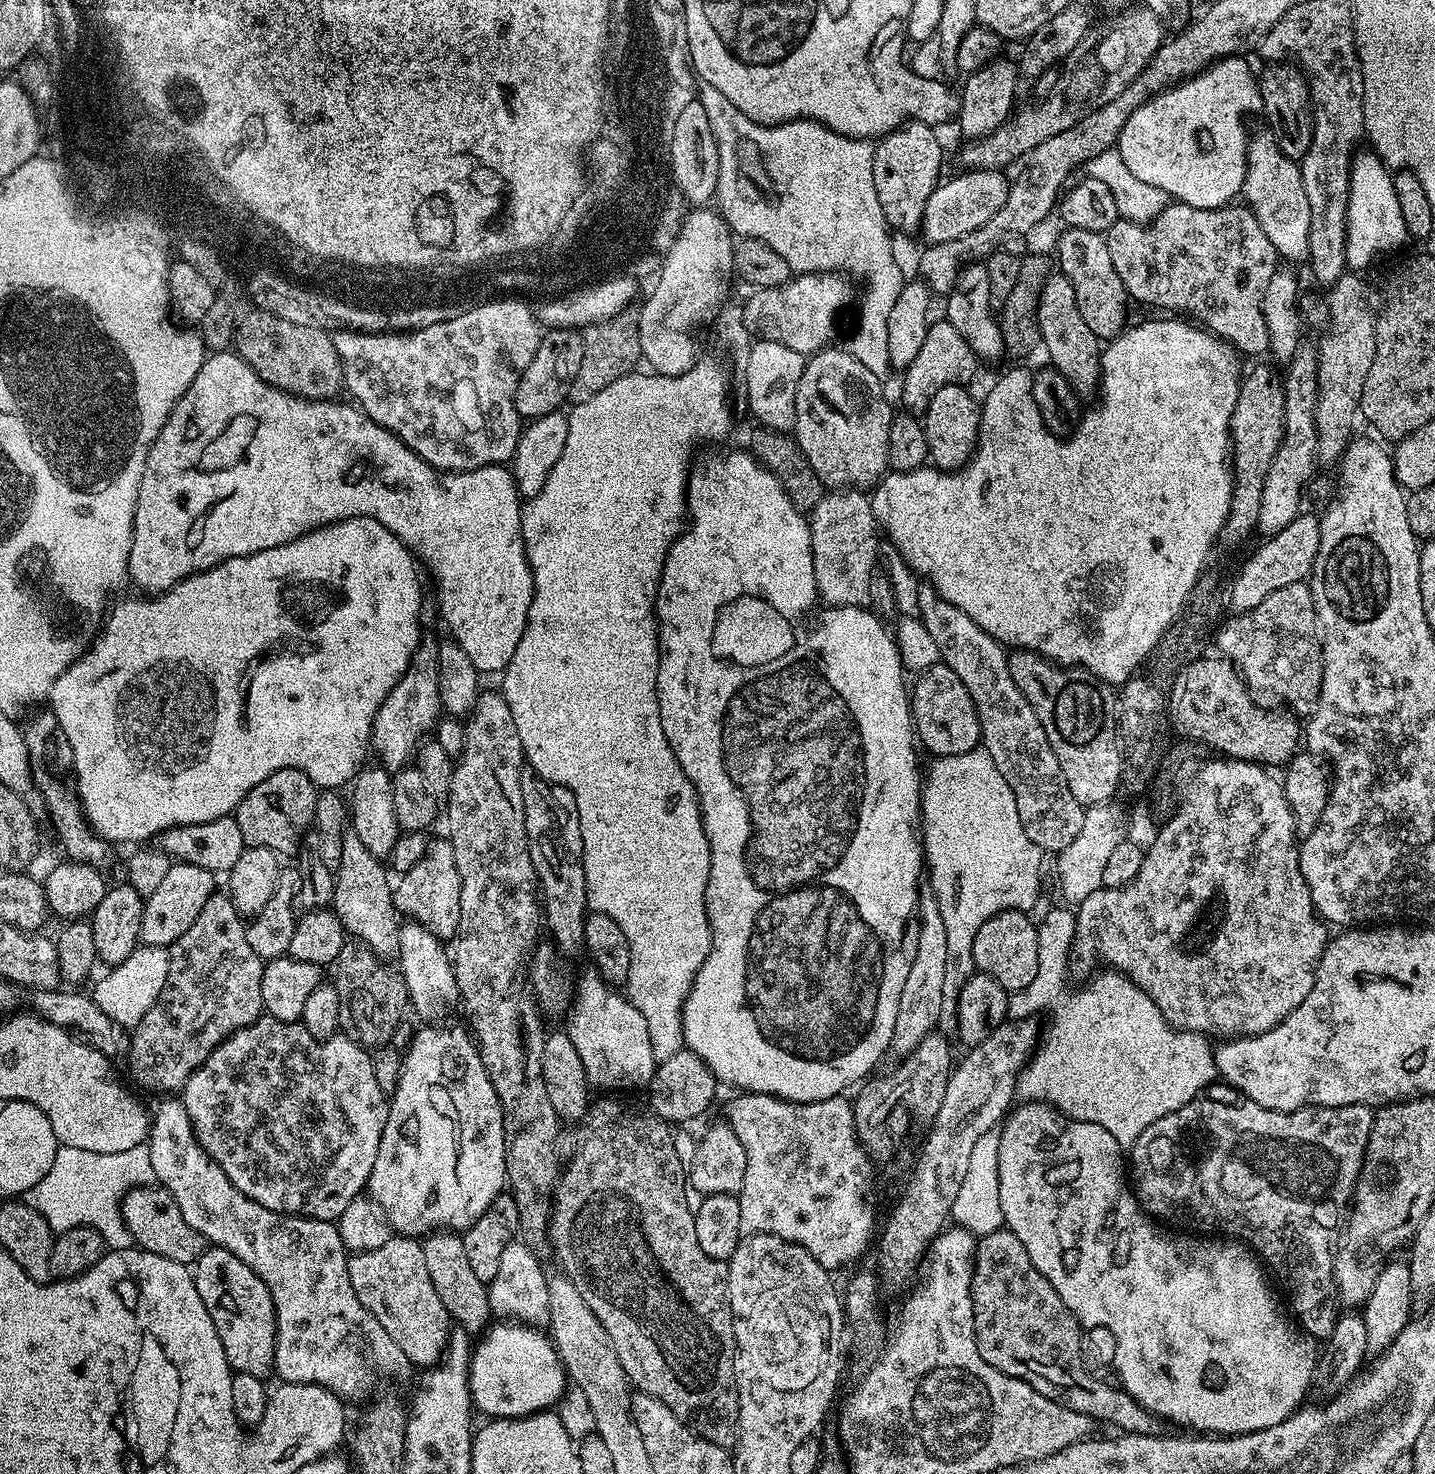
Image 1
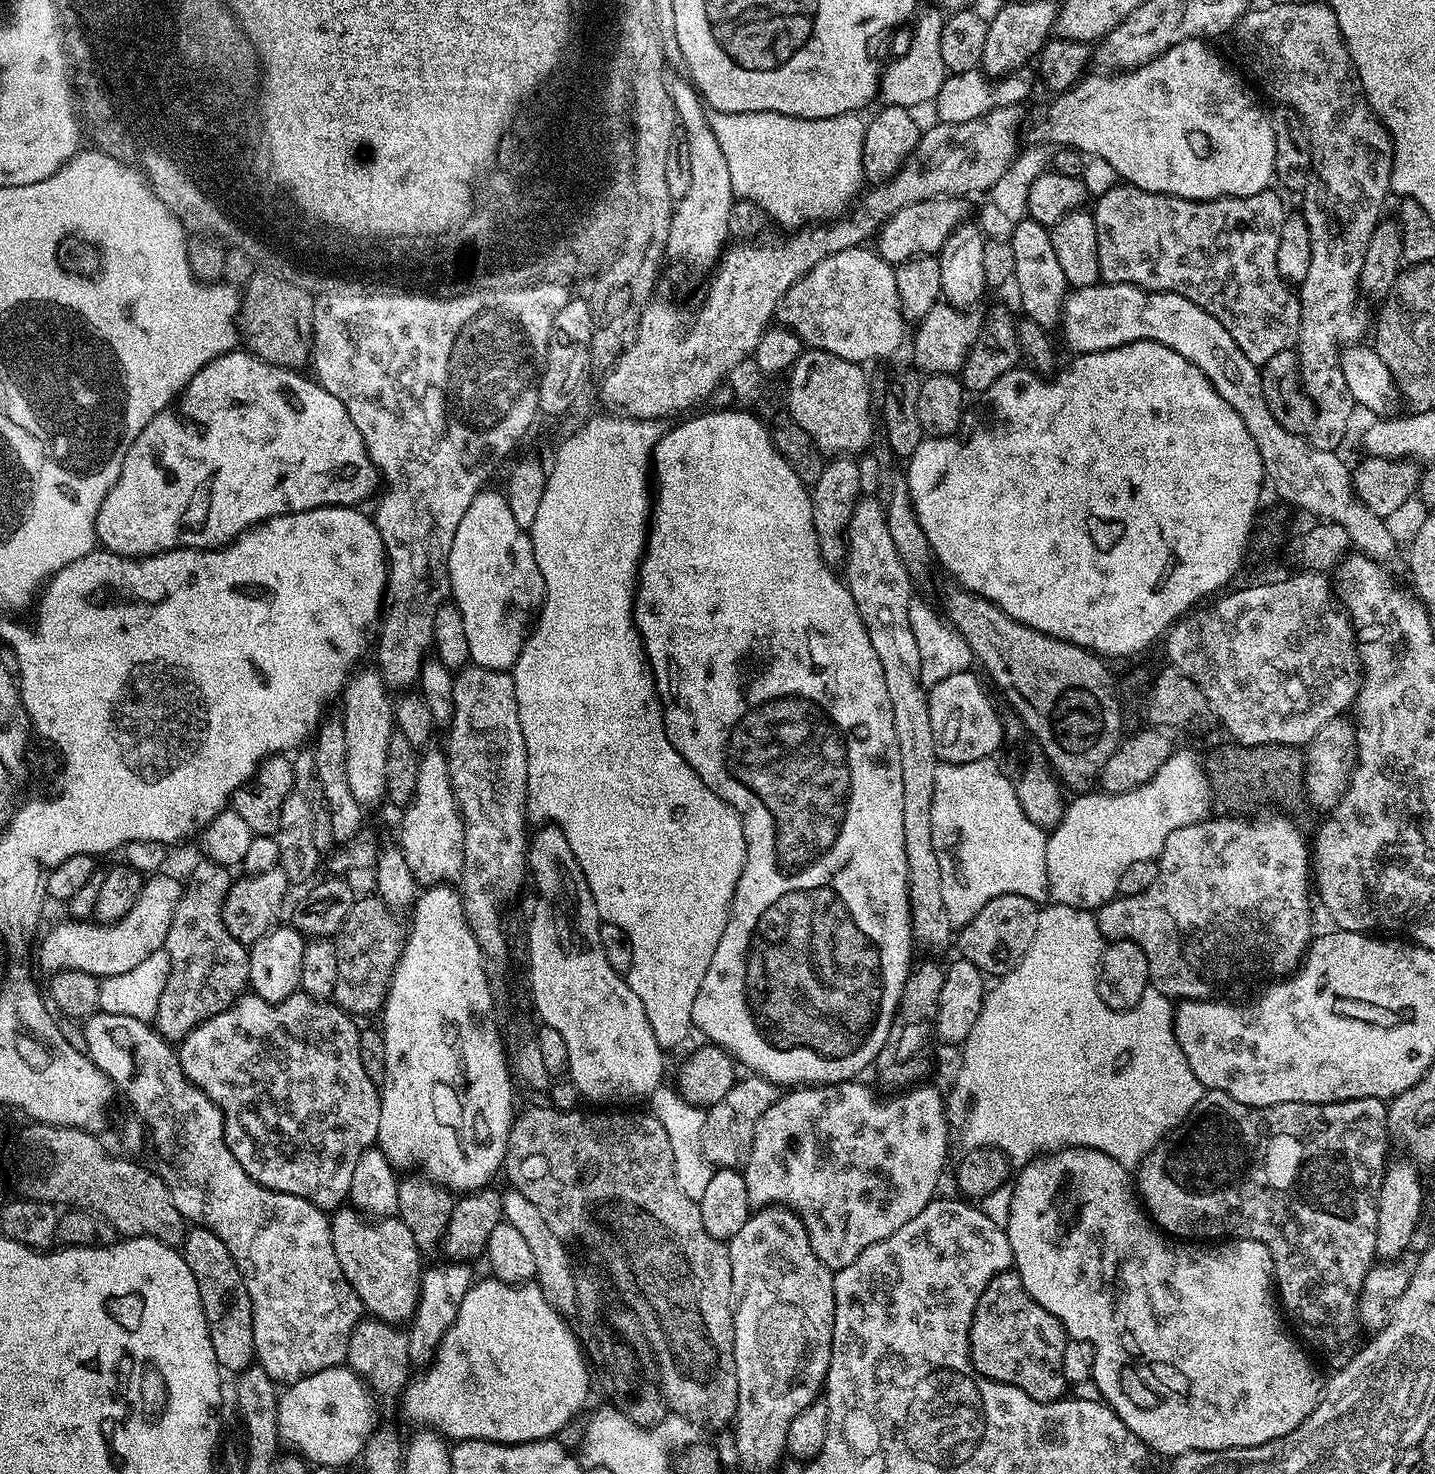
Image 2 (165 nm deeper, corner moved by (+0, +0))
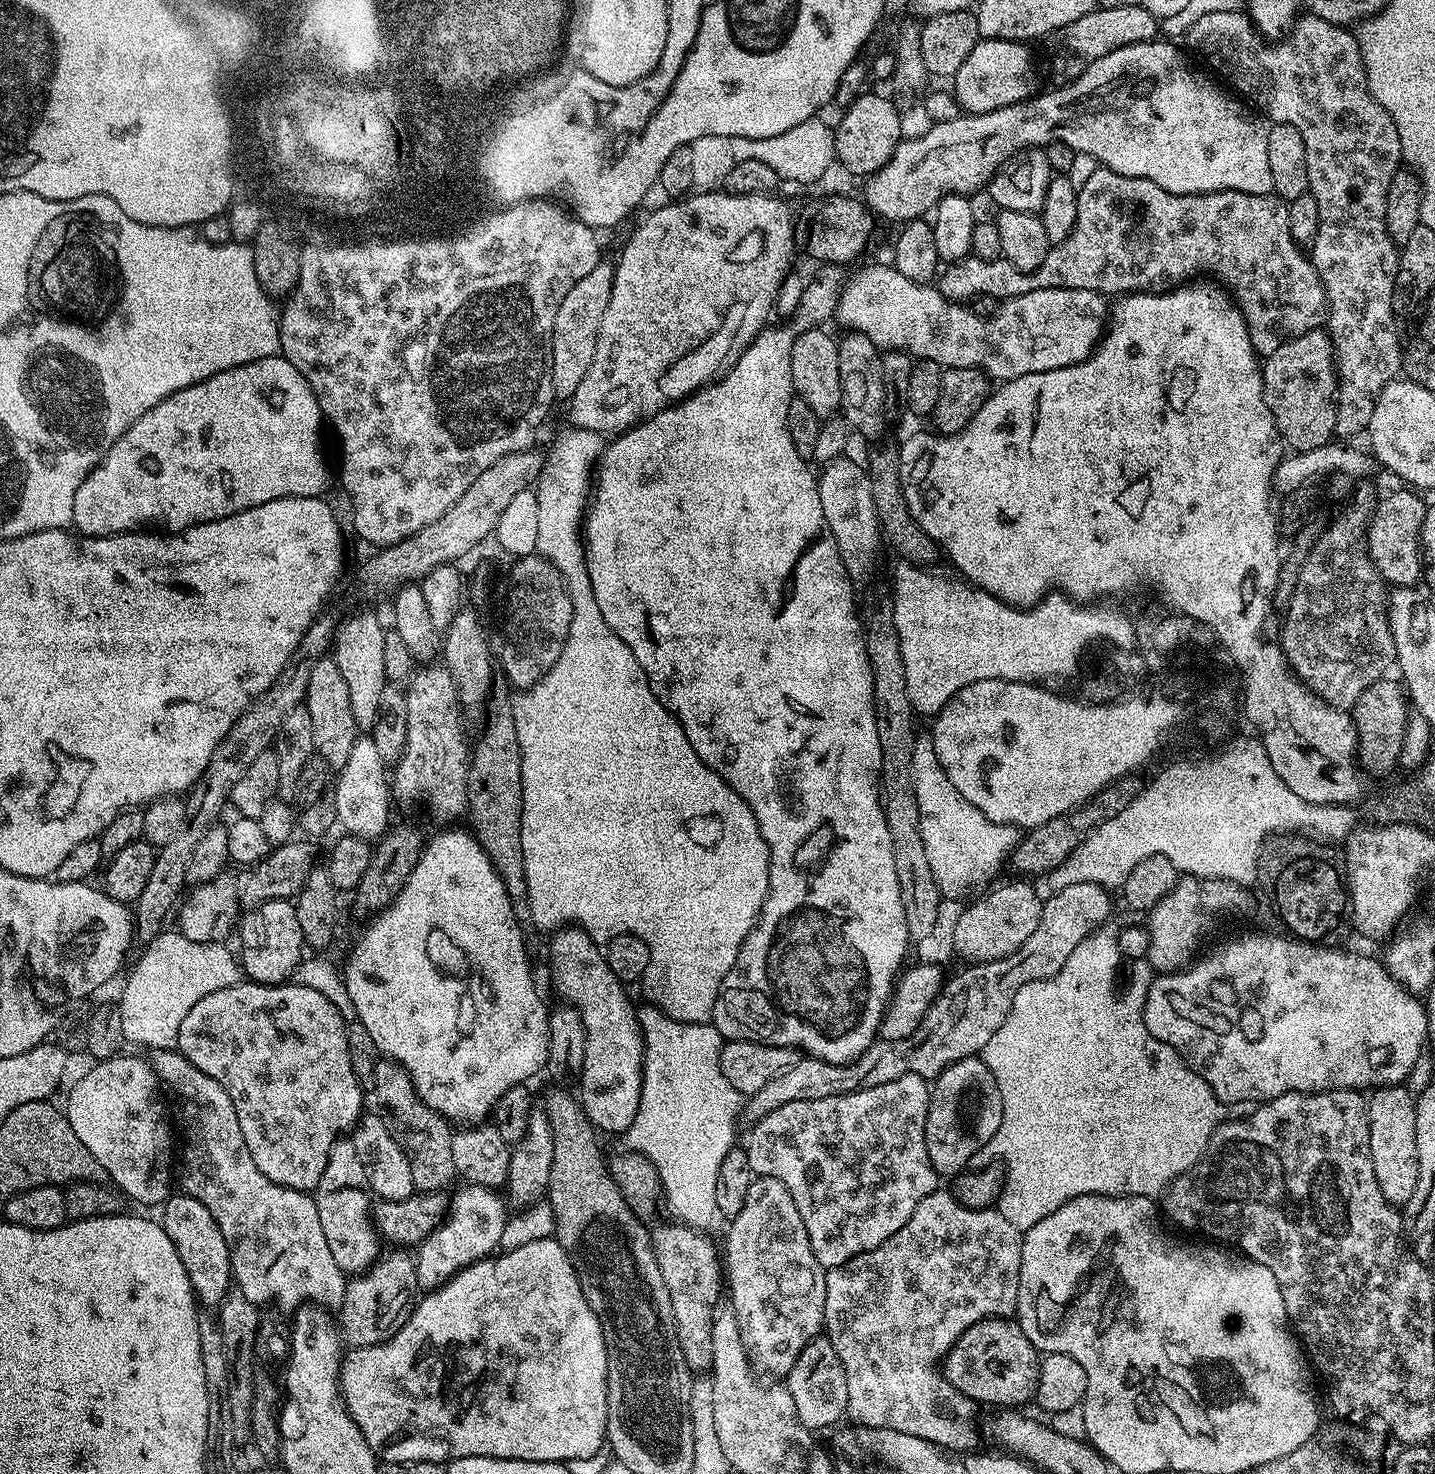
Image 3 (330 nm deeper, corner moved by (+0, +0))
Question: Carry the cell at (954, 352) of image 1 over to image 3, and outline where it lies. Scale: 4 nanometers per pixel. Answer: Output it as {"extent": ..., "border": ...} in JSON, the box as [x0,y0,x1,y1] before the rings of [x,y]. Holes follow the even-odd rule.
{"extent":[939,166,1328,358],"border":[[[1097,166],[1090,179],[1079,185],[1076,197],[1078,216],[1074,228],[1062,242],[1049,247],[1042,266],[1038,266],[1036,271],[1023,272],[1003,258],[983,260],[970,254],[961,260],[945,263],[939,269],[940,293],[953,302],[968,302],[980,295],[1011,298],[1030,294],[1039,288],[1069,288],[1094,290],[1116,298],[1121,294],[1164,290],[1195,277],[1192,275],[1196,271],[1205,272],[1221,280],[1216,282],[1223,285],[1244,315],[1252,349],[1260,358],[1274,354],[1274,350],[1287,340],[1317,331],[1327,321],[1328,295],[1322,286],[1322,278],[1318,278],[1318,270],[1305,249],[1292,241],[1288,205],[1275,194],[1199,192],[1179,196],[1162,190],[1162,186],[1154,186],[1154,182],[1146,178],[1123,176]]]}

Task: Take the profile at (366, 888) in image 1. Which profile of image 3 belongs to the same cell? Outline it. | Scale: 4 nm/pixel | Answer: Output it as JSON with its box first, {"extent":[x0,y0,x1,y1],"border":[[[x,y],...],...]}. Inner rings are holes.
{"extent":[303,659,358,770],"border":[[[335,659],[319,660],[310,670],[308,693],[304,696],[303,707],[310,714],[310,723],[314,730],[315,755],[324,759],[329,769],[339,770],[346,765],[347,758],[354,748],[358,737],[354,710],[350,710],[350,689],[338,670]]]}

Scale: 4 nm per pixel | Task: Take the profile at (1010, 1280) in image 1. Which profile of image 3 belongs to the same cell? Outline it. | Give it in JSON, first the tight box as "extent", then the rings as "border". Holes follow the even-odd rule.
{"extent":[942,1318,1040,1406],"border":[[[989,1318],[970,1326],[956,1339],[956,1345],[942,1361],[942,1371],[945,1380],[971,1400],[982,1404],[1000,1404],[996,1406],[1024,1406],[1027,1400],[1033,1399],[1036,1381],[1040,1379],[1040,1360],[1036,1347],[1032,1345],[1030,1338],[1026,1338],[1015,1319]]]}

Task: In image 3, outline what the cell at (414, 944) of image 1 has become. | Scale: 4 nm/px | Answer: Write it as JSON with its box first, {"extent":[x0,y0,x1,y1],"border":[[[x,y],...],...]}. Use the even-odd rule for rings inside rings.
{"extent":[334,736,391,842],"border":[[[370,736],[357,737],[346,765],[338,770],[334,783],[336,818],[341,829],[369,842],[379,840],[390,826],[391,787],[384,760],[379,757]]]}

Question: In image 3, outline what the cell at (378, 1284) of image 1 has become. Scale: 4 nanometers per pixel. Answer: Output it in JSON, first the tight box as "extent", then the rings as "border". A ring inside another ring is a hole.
{"extent":[314,1138,382,1274],"border":[[[341,1138],[330,1146],[330,1158],[326,1158],[326,1170],[322,1170],[322,1178],[318,1178],[314,1199],[318,1222],[322,1222],[322,1234],[326,1234],[334,1262],[338,1262],[346,1274],[365,1272],[382,1255],[382,1237],[372,1222],[372,1187],[351,1138]]]}

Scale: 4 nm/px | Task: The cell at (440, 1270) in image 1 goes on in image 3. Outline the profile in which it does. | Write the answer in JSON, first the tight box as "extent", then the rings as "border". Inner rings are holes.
{"extent":[370,1059,454,1192],"border":[[[377,1059],[374,1066],[374,1087],[370,1096],[376,1099],[375,1111],[380,1121],[390,1130],[394,1142],[402,1146],[406,1162],[410,1164],[410,1175],[414,1178],[416,1192],[439,1192],[447,1189],[447,1184],[454,1180],[454,1154],[450,1154],[452,1132],[449,1121],[440,1113],[430,1110],[426,1102],[414,1090],[414,1082],[408,1072],[395,1060]]]}

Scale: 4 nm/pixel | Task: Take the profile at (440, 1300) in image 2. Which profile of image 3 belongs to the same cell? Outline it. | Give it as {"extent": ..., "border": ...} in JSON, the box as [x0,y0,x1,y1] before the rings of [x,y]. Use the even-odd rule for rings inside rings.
{"extent":[415,1183,510,1290],"border":[[[465,1183],[460,1187],[464,1188],[451,1193],[444,1221],[415,1249],[416,1273],[421,1290],[440,1288],[451,1276],[457,1276],[466,1266],[489,1259],[500,1247],[502,1232],[510,1217],[505,1197],[497,1189],[477,1184]]]}

